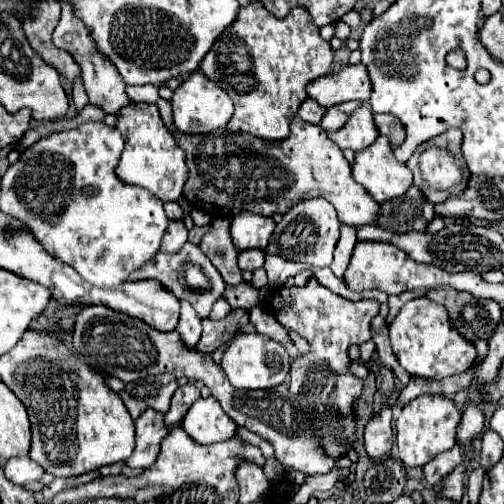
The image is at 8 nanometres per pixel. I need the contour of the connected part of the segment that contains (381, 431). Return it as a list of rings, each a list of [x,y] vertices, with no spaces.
[[[389,406],[381,410],[379,416],[371,418],[365,426],[365,452],[371,460],[389,456],[393,450],[393,432],[391,432],[391,410]]]

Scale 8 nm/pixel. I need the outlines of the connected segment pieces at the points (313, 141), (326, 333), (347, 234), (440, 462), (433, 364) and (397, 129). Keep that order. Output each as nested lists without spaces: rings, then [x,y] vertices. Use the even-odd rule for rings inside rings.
[[[299,116],[291,120],[289,138],[269,144],[249,138],[235,142],[227,134],[223,134],[223,144],[207,134],[189,136],[173,132],[173,136],[187,154],[189,178],[183,196],[191,206],[209,212],[213,218],[233,218],[241,212],[261,216],[273,216],[275,212],[285,214],[295,204],[315,196],[329,200],[339,220],[349,226],[373,224],[379,214],[379,204],[353,180],[351,164],[343,152],[327,138],[321,126],[307,124]]]
[[[309,278],[303,288],[280,288],[271,300],[271,308],[275,312],[277,322],[281,322],[289,330],[299,332],[299,336],[303,336],[311,346],[307,354],[297,356],[291,364],[289,392],[299,402],[303,416],[311,422],[313,434],[319,438],[323,450],[331,458],[339,458],[341,454],[347,452],[347,448],[355,440],[355,420],[351,416],[351,406],[359,398],[361,388],[363,388],[363,380],[351,376],[349,370],[347,370],[347,364],[343,364],[343,360],[347,360],[347,348],[351,344],[363,344],[363,342],[371,340],[371,320],[379,314],[379,302],[377,300],[357,300],[357,302],[353,302],[353,300],[341,298],[341,296],[333,294],[331,290],[327,290],[325,286],[321,286],[315,278]]]
[[[343,226],[341,228],[341,238],[337,242],[337,248],[335,248],[335,258],[333,258],[333,264],[331,264],[331,270],[337,278],[343,278],[343,272],[349,264],[349,258],[353,254],[353,248],[355,248],[355,242],[357,242],[357,236],[355,236],[355,230],[349,228],[349,226]]]
[[[453,446],[449,452],[441,452],[437,458],[433,458],[429,464],[423,466],[423,476],[429,486],[439,484],[459,462],[463,460],[463,452],[459,446]]]
[[[417,298],[409,304],[403,304],[395,320],[389,324],[389,336],[393,354],[399,364],[411,374],[429,380],[441,380],[451,374],[465,372],[477,360],[477,350],[469,340],[465,340],[451,324],[449,312],[441,308],[441,304],[433,304],[429,298]]]
[[[375,114],[373,122],[375,122],[375,128],[379,130],[379,134],[389,138],[391,148],[397,148],[403,142],[405,130],[403,130],[401,122],[395,116],[391,116],[391,114]]]

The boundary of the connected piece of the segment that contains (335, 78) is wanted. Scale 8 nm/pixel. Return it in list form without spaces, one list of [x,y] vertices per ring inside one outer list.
[[[363,64],[347,66],[337,74],[327,74],[319,80],[311,80],[307,84],[307,96],[323,108],[347,100],[365,102],[371,96],[371,82]]]

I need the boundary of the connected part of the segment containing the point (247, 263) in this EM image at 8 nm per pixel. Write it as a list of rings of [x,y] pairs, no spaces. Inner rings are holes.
[[[245,250],[245,252],[239,252],[239,268],[241,270],[257,270],[263,266],[263,258],[265,258],[265,252],[263,250]]]

